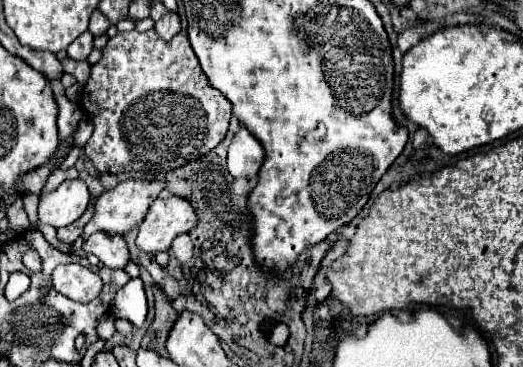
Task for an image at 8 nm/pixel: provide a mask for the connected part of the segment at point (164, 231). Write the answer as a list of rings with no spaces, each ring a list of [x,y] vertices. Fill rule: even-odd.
[[[170,195],[166,199],[158,197],[138,227],[136,245],[146,253],[168,251],[172,239],[188,233],[196,227],[196,223],[198,215],[190,201],[176,195]]]

